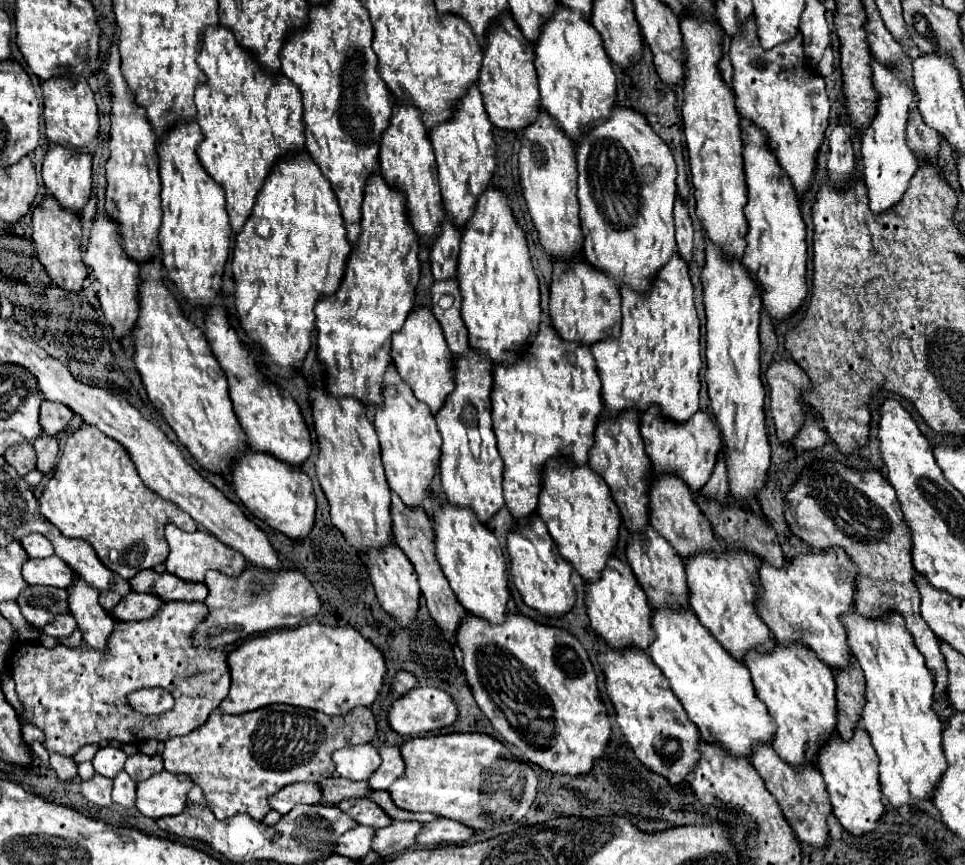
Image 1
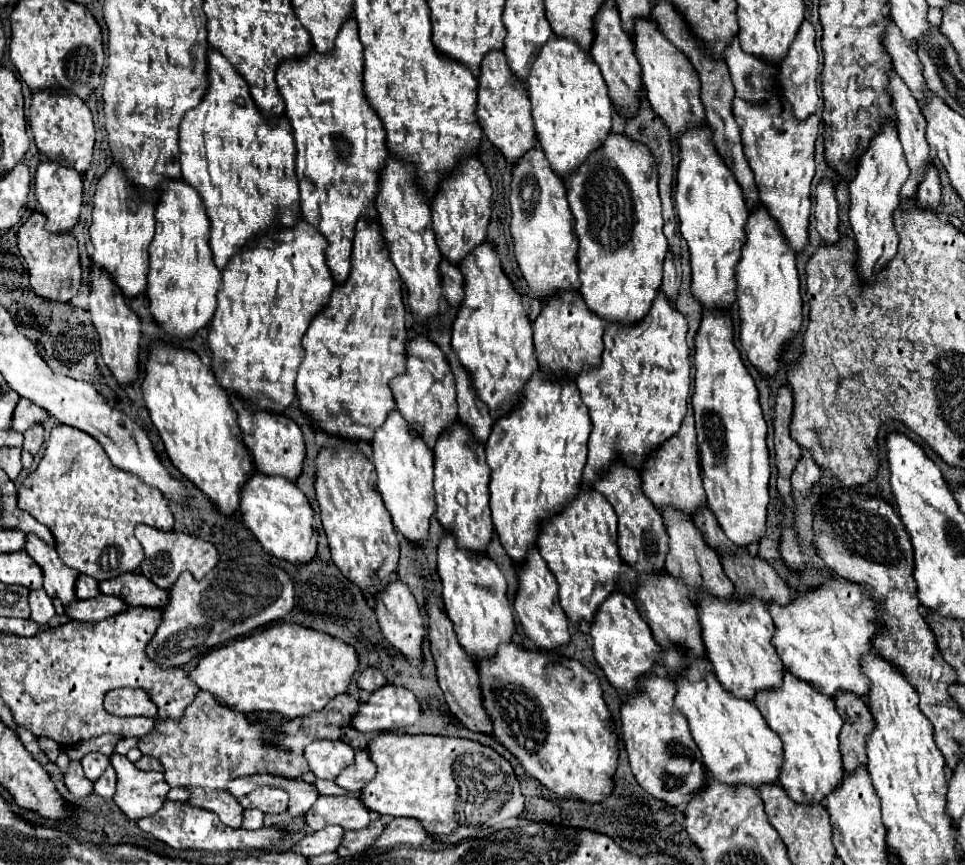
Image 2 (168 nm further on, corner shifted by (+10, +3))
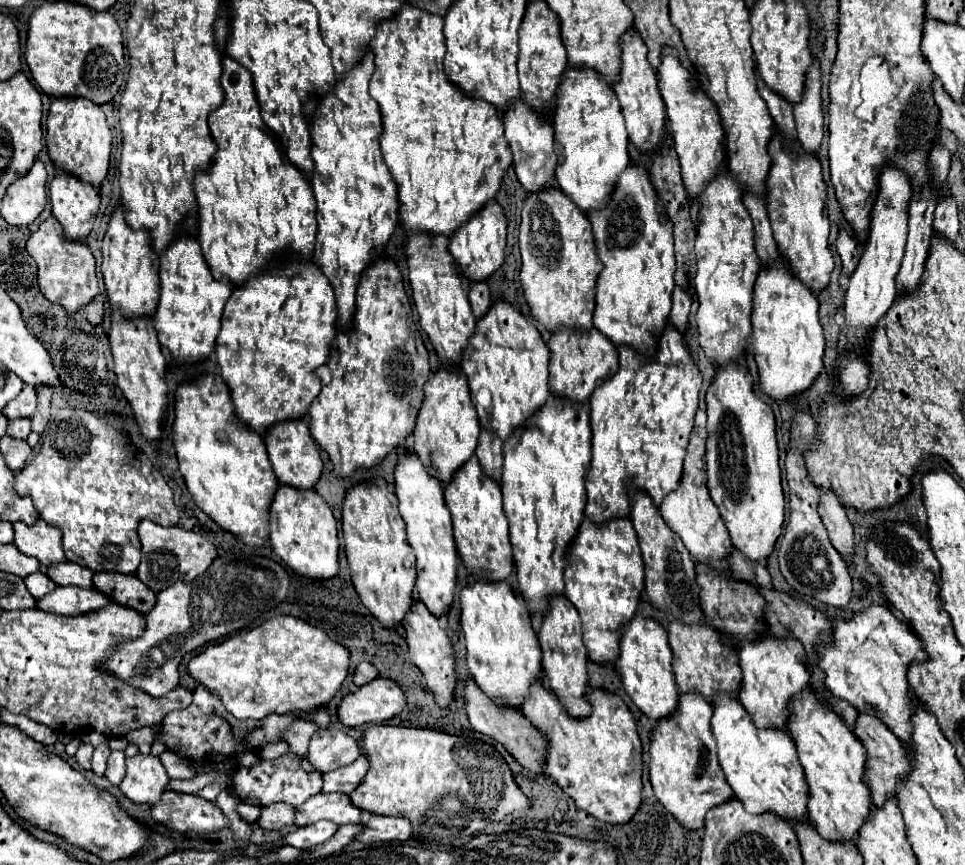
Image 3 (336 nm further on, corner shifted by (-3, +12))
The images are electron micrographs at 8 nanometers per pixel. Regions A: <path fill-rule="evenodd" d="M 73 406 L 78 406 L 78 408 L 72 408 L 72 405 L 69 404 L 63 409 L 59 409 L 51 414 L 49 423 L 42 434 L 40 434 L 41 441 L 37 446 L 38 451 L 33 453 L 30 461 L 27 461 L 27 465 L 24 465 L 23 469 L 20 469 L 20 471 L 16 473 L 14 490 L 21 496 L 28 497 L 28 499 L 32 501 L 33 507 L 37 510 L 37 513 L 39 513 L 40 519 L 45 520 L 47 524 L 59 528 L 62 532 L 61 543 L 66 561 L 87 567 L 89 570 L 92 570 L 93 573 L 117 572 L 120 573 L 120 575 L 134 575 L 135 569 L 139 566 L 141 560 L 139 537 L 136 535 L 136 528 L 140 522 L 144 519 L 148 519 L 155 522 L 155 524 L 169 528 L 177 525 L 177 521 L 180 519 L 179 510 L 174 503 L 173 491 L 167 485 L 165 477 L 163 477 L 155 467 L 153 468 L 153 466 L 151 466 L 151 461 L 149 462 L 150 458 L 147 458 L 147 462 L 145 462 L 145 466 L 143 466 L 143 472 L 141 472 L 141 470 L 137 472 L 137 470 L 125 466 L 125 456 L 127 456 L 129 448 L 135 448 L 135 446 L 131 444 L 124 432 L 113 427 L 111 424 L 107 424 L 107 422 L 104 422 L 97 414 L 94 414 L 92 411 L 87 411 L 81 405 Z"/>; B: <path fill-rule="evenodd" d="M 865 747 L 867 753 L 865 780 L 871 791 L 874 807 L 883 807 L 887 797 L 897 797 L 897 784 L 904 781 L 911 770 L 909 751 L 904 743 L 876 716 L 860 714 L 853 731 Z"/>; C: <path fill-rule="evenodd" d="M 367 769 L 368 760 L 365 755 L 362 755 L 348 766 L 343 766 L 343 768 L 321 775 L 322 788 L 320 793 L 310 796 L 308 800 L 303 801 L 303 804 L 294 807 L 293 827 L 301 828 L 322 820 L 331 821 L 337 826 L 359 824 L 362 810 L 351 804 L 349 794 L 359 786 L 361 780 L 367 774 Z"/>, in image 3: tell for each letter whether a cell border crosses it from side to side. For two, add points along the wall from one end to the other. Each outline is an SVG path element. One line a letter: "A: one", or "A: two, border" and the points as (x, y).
A: one
B: one
C: two, border (320, 792), (337, 791), (348, 795)

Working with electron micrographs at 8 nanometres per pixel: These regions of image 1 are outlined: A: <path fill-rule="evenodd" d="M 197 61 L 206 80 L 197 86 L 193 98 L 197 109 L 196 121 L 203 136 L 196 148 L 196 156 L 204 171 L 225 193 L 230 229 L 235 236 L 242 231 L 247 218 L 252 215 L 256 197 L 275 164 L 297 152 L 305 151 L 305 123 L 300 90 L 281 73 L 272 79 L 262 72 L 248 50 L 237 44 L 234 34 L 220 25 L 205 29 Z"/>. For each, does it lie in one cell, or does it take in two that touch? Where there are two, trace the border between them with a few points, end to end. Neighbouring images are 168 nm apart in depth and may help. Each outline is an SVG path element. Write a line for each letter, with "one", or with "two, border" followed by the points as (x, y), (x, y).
A: one

